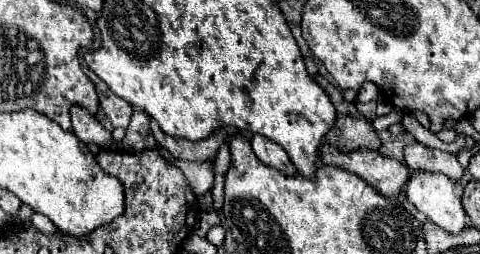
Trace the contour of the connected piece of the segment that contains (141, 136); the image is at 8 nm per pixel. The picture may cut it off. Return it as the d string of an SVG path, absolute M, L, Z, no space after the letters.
M145 112L133 114L133 118L127 126L127 134L121 144L125 150L145 150L145 148L157 146L155 138L151 134L151 128L149 128L149 116Z

